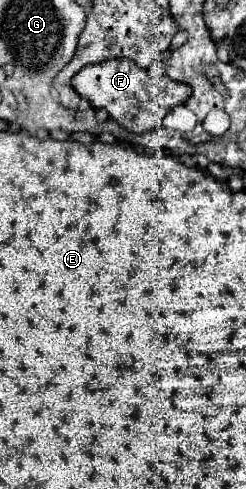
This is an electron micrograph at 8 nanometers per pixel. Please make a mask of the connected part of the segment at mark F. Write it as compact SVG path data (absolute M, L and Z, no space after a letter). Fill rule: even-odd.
M109 59L97 65L85 65L73 77L73 87L81 97L89 99L95 109L107 109L109 117L131 133L145 133L161 127L165 115L173 107L185 103L191 95L191 87L187 83L151 75L147 69L141 69L131 59Z

